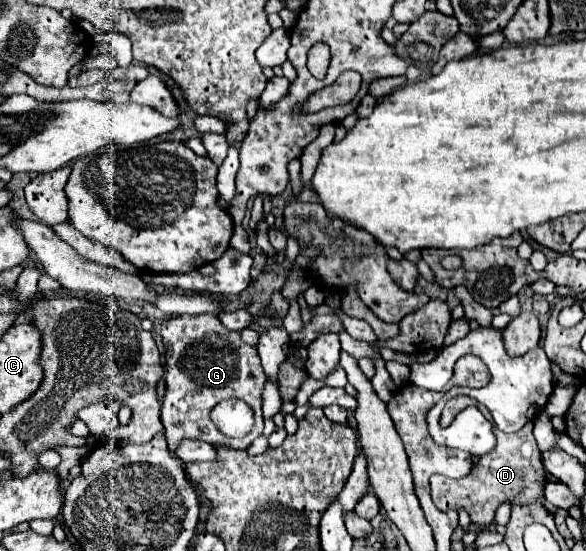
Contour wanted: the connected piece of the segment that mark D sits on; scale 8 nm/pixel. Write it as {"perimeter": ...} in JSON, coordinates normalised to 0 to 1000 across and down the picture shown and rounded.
{"perimeter":[[[901,766],[887,784],[877,788],[860,788],[843,773],[843,788],[850,795],[850,806],[843,809],[843,817],[816,831],[816,838],[809,842],[805,857],[795,868],[771,871],[751,860],[734,864],[734,893],[747,926],[768,926],[768,922],[782,926],[782,918],[788,918],[799,926],[805,951],[826,955],[843,949],[846,922],[863,907],[877,915],[928,911],[922,904],[928,889],[928,853],[922,817],[908,788],[908,766]]]}

